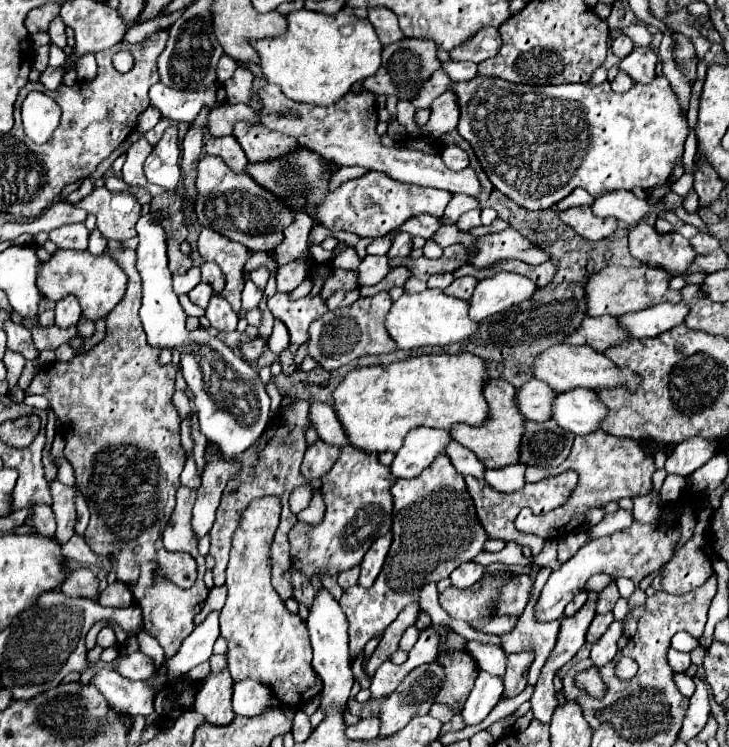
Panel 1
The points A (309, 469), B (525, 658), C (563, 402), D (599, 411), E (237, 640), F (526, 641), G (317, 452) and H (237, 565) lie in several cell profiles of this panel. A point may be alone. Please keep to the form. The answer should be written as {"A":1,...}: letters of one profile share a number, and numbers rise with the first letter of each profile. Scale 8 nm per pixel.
{"A":1,"B":2,"C":3,"D":3,"E":4,"F":5,"G":1,"H":4}

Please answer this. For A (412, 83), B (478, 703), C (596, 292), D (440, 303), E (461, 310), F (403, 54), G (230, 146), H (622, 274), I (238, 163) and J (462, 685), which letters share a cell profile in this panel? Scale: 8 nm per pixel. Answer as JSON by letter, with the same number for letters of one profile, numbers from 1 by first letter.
{"A":1,"B":2,"C":3,"D":4,"E":4,"F":1,"G":5,"H":3,"I":5,"J":6}

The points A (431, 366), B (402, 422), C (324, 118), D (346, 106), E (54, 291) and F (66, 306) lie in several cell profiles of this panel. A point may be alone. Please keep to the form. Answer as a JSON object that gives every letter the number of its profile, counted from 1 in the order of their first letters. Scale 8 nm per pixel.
{"A":1,"B":1,"C":2,"D":2,"E":3,"F":4}

